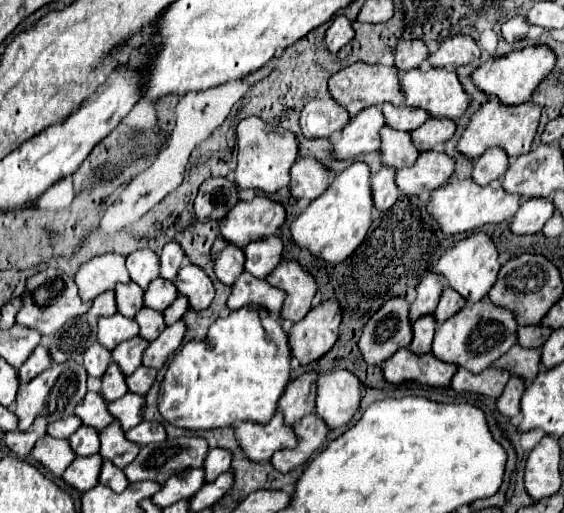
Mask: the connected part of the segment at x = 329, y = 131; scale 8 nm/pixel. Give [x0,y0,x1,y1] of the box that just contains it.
[300,97,348,139]

